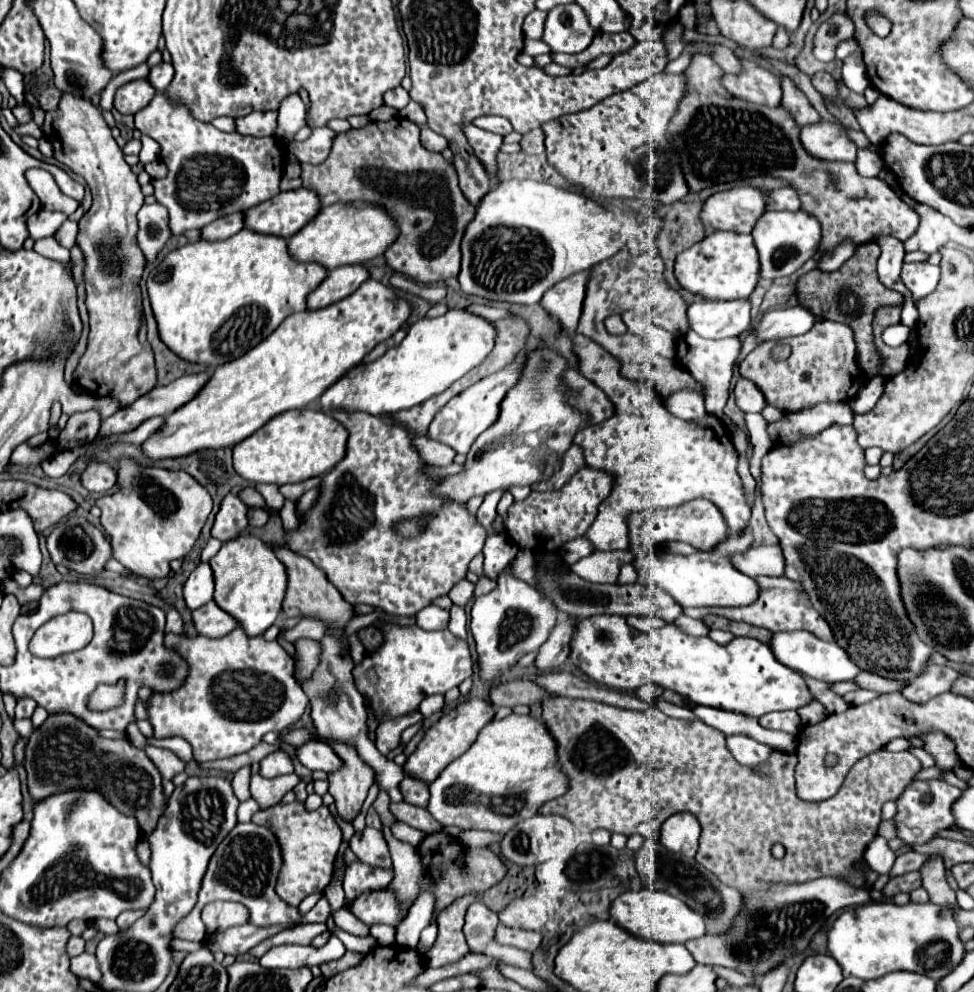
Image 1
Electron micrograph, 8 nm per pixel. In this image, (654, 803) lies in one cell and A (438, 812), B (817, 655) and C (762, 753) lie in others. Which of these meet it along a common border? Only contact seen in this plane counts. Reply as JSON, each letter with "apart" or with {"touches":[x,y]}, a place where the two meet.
{"A":{"touches":[557,762]},"B":"apart","C":{"touches":[741,763]}}

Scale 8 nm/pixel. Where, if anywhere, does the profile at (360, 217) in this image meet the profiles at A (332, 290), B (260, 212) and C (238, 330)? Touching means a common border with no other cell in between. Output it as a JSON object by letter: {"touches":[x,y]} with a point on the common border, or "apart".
{"A":{"touches":[345,265]},"B":{"touches":[305,225]},"C":{"touches":[303,262]}}

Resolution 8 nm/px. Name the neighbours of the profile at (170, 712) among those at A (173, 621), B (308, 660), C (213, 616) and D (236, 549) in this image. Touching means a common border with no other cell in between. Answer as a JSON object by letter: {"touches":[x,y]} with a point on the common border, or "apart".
{"A":{"touches":[174,633]},"B":{"touches":[294,674]},"C":{"touches":[217,637]},"D":{"touches":[249,635]}}

